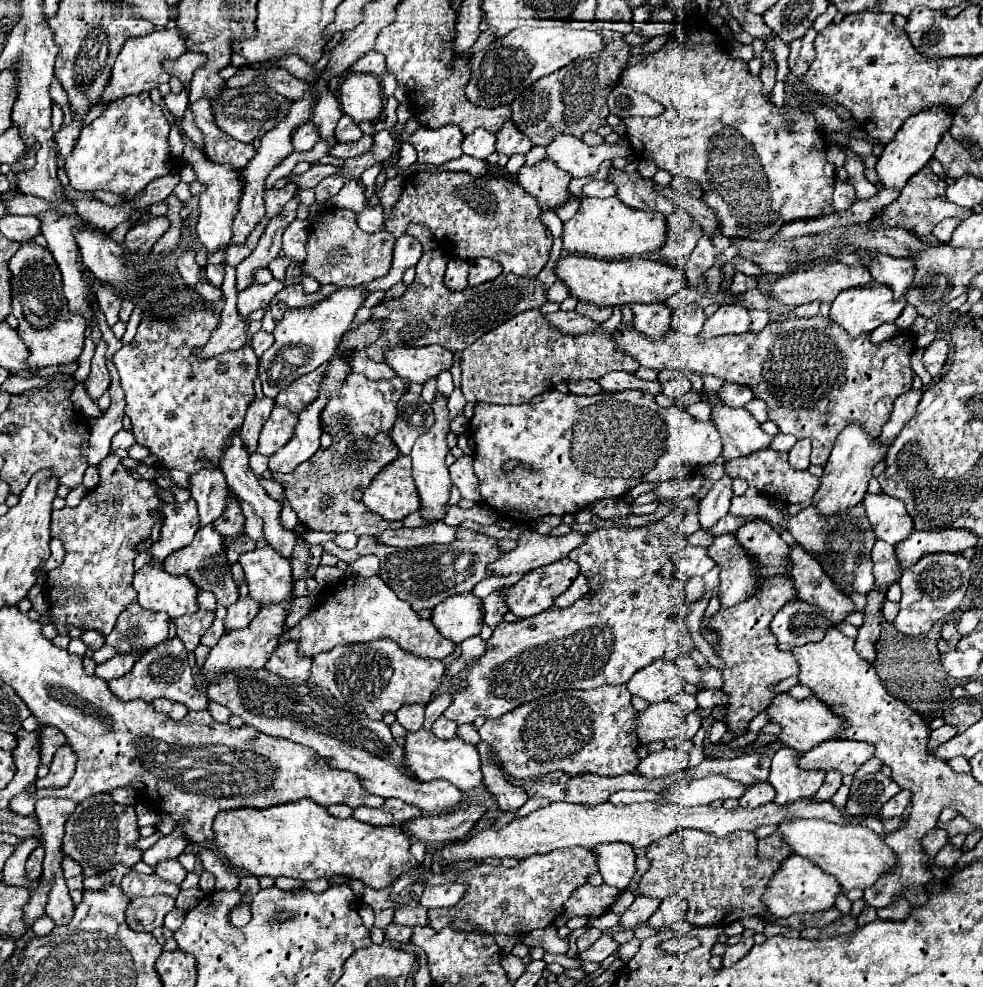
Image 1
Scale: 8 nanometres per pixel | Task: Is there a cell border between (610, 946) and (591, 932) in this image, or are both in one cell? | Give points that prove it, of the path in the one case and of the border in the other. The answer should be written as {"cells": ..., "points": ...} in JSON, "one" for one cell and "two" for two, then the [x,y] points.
{"cells":"two","points":[[578,952],[582,952],[584,949],[589,949],[590,945],[593,945],[603,935],[604,932]]}

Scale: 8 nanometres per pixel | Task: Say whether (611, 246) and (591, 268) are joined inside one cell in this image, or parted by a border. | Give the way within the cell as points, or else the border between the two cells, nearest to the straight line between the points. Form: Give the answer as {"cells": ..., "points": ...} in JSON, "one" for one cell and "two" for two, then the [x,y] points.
{"cells":"two","points":[[569,254],[580,254],[589,258],[593,257],[594,259],[607,260],[638,258],[641,256],[643,256],[643,258],[654,258]]}

